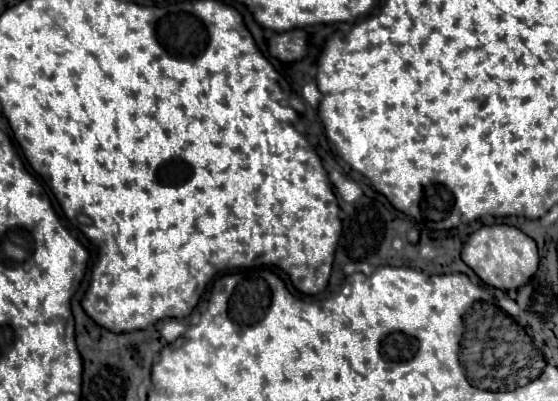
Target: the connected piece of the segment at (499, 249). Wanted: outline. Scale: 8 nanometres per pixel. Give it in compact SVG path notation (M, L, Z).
M507 224L483 226L477 232L473 232L463 246L461 258L469 268L475 270L475 274L485 284L501 290L517 290L537 272L537 266L539 266L539 252L537 252L535 240L529 238L519 228L507 226Z

